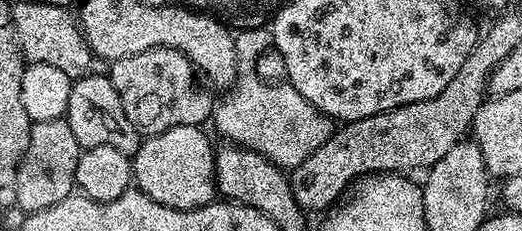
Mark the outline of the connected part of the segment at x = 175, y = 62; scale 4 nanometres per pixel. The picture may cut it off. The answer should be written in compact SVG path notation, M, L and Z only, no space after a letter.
M167 46L148 48L148 52L124 56L110 63L109 80L112 88L116 88L116 96L120 96L124 116L128 116L142 136L168 132L168 128L202 126L216 105L215 99L210 99L211 91L200 81L200 75L188 56Z

